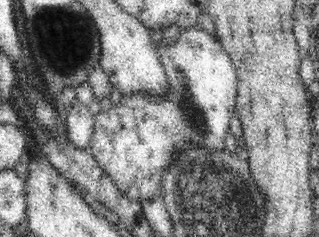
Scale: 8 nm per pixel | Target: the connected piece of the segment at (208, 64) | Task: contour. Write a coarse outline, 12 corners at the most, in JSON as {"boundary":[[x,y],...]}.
{"boundary":[[215,33],[155,48],[167,91],[121,95],[88,149],[125,197],[162,199],[193,145],[225,149],[238,73]]}

